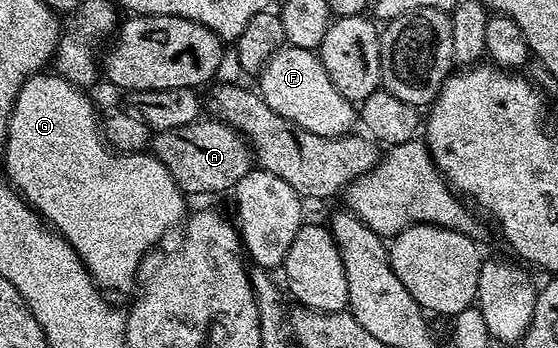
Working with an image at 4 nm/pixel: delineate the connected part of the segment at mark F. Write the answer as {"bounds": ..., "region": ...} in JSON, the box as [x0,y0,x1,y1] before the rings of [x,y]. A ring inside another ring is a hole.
{"bounds":[258,48,357,136],"region":[[[279,48],[263,72],[259,73],[258,80],[260,97],[268,103],[270,110],[294,122],[302,130],[310,130],[310,134],[346,136],[357,127],[357,109],[351,100],[338,94],[334,82],[330,82],[330,74],[326,74],[326,66],[322,66],[319,55],[313,49]]]}

